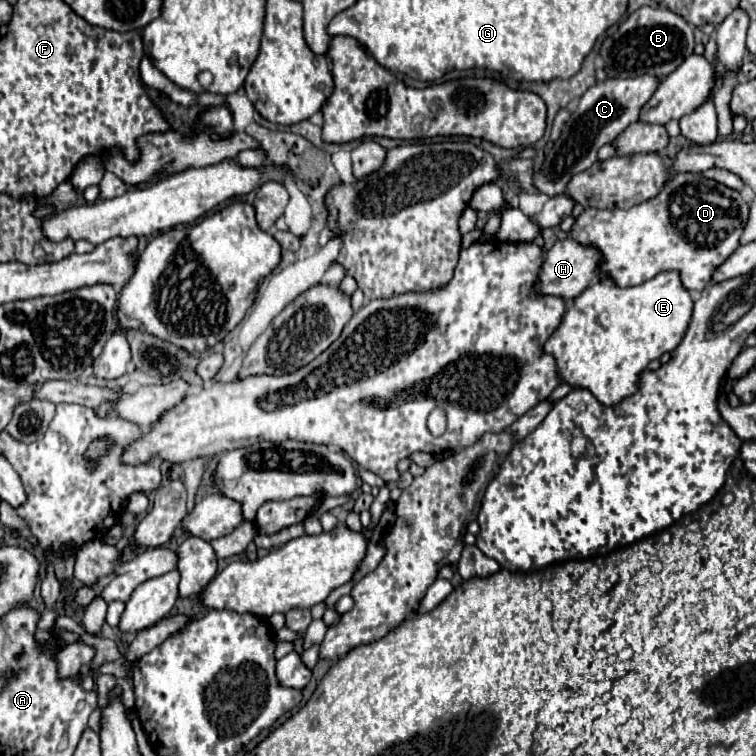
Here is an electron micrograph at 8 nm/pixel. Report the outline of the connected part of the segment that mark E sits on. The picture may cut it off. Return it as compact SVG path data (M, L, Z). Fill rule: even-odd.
M661 272L629 288L619 288L609 278L603 278L573 300L543 350L555 358L559 378L565 384L593 392L603 406L615 406L639 390L641 374L651 360L679 346L691 312L691 296L677 272Z

